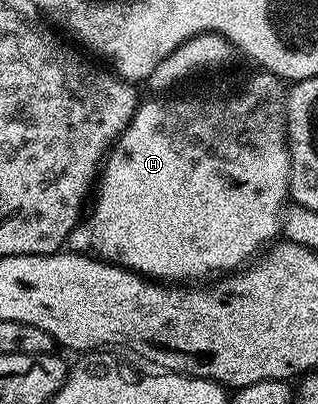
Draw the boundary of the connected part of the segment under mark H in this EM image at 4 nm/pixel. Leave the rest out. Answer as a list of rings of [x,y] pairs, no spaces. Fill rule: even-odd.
[[[257,69],[254,72],[254,75],[247,76],[230,95],[185,95],[182,99],[151,97],[155,99],[149,99],[146,103],[144,100],[131,117],[127,129],[123,129],[123,133],[113,142],[113,147],[105,157],[99,172],[99,182],[95,187],[95,198],[91,203],[93,215],[86,214],[83,221],[69,234],[68,242],[72,250],[78,253],[92,253],[98,260],[116,263],[118,267],[126,267],[128,271],[136,271],[138,275],[166,285],[185,285],[190,281],[220,277],[246,266],[262,254],[282,234],[283,212],[290,198],[289,136],[285,130],[287,87],[269,71]]]

